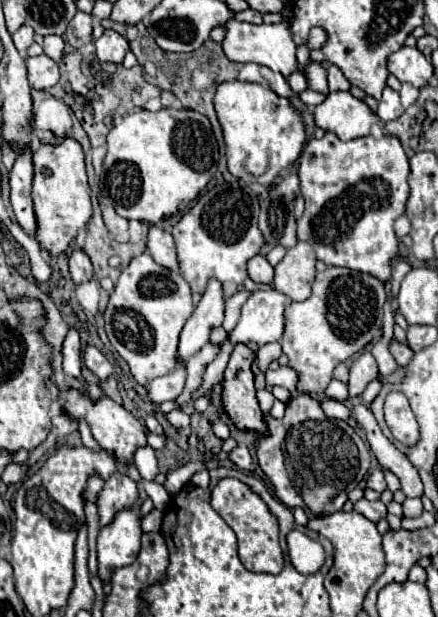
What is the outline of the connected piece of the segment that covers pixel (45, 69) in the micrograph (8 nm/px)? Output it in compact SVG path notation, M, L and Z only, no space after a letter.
M45 53L37 57L27 57L25 59L27 73L29 73L29 83L35 89L49 89L59 81L59 67L53 59L49 59Z

